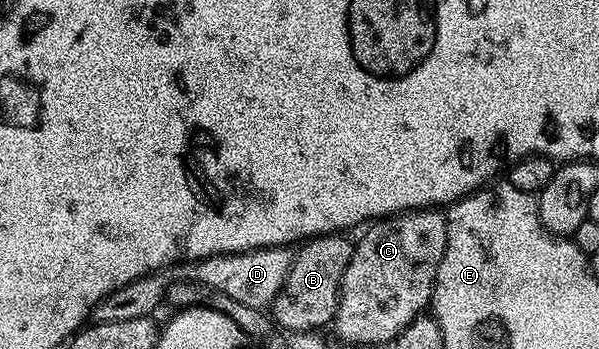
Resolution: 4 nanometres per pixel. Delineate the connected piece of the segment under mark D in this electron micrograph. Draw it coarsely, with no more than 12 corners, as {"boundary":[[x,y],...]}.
{"boundary":[[268,246],[161,266],[96,306],[93,322],[148,318],[179,280],[251,308],[285,289],[294,251]]}

